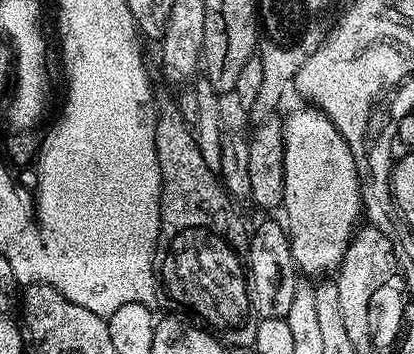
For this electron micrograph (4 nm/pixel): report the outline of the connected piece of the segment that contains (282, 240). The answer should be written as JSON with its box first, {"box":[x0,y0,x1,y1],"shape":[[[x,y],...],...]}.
{"box":[249,221,299,318],"shape":[[[278,221],[263,222],[257,230],[252,230],[249,239],[249,304],[258,318],[286,318],[299,282],[299,270],[293,262],[293,242],[289,240],[286,226]]]}

